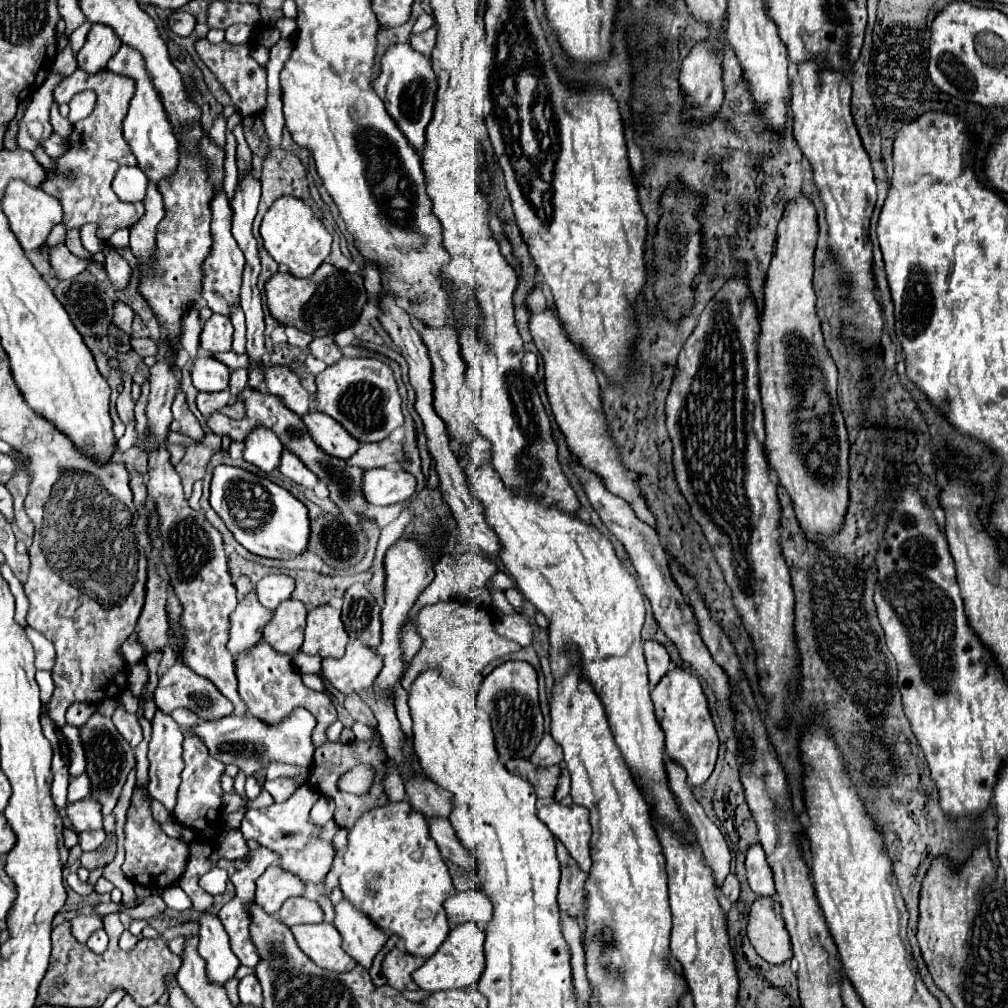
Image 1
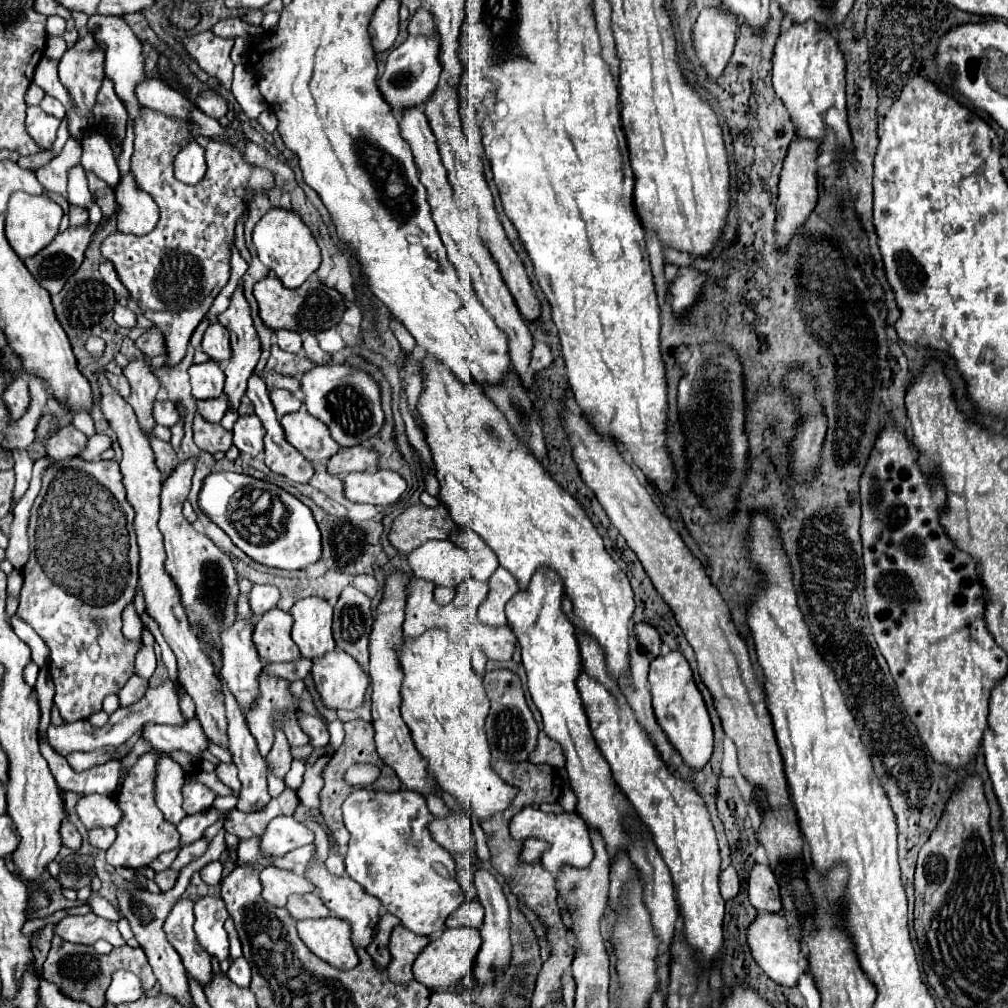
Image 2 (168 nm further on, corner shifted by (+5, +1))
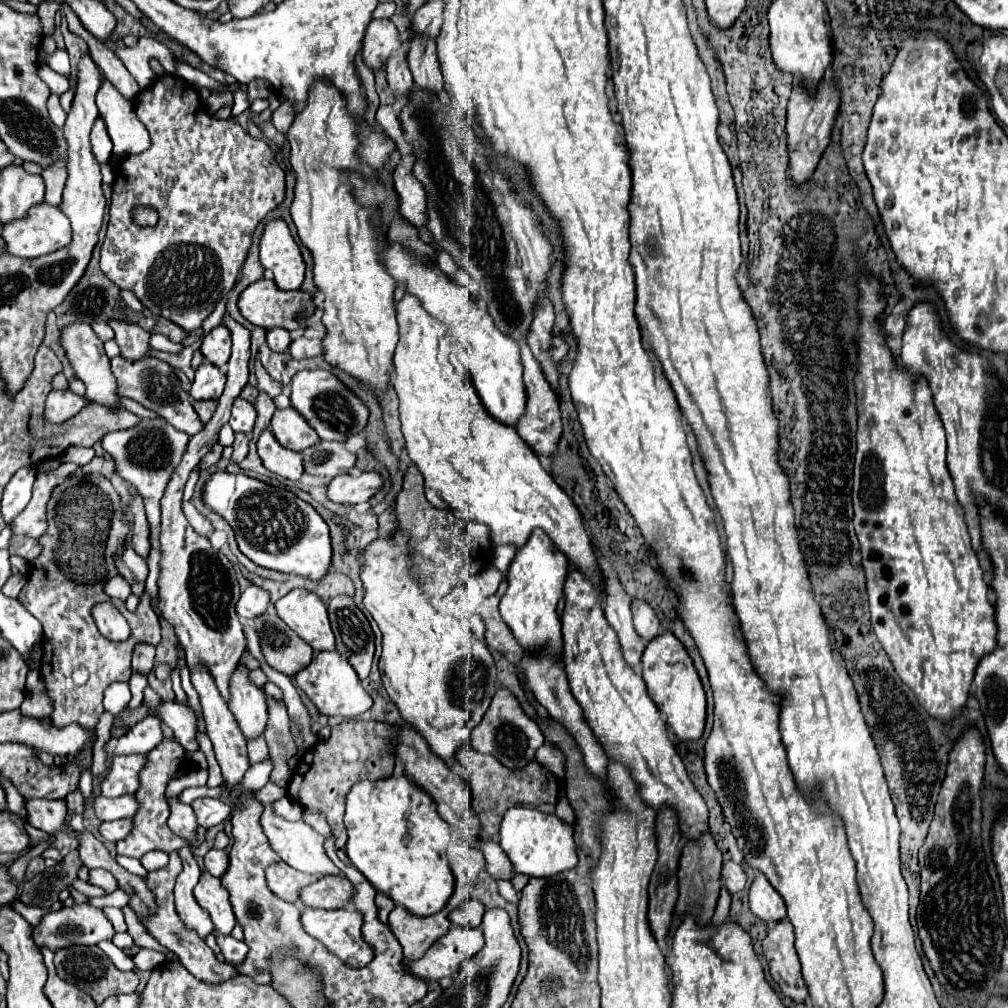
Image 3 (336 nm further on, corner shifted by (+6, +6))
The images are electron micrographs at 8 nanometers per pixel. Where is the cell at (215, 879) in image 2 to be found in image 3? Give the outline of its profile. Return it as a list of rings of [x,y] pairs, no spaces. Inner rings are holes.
[[[212,848],[206,856],[204,856],[204,870],[210,872],[212,876],[222,876],[228,868],[228,854],[224,850],[216,850]]]

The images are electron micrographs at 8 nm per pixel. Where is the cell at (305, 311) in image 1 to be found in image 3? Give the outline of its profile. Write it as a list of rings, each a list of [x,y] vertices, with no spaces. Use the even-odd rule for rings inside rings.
[[[258,280],[254,284],[250,284],[238,300],[238,308],[242,312],[242,316],[246,320],[250,320],[256,326],[262,326],[266,330],[270,328],[286,328],[286,330],[298,330],[298,328],[306,328],[308,318],[314,314],[316,306],[314,306],[314,296],[310,292],[304,290],[280,290],[276,286],[274,280]]]

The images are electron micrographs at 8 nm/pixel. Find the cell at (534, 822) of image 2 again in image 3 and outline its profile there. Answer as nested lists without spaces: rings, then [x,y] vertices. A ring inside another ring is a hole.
[[[514,806],[506,812],[500,826],[500,846],[510,858],[516,872],[546,878],[578,866],[578,848],[574,828],[556,814],[544,814],[532,806]]]

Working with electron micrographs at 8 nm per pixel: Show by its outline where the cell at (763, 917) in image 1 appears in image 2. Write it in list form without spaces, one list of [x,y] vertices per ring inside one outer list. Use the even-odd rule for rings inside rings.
[[[759,913],[747,931],[747,941],[751,947],[753,959],[775,983],[787,985],[787,987],[797,985],[799,977],[805,973],[805,969],[801,969],[801,965],[799,965],[801,943],[799,943],[797,929],[793,931],[793,927],[777,913]]]

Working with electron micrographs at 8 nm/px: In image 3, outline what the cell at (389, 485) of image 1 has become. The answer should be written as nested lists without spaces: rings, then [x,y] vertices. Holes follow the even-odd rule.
[[[378,472],[342,474],[328,484],[328,498],[340,504],[368,502],[382,486],[384,486],[384,478]]]

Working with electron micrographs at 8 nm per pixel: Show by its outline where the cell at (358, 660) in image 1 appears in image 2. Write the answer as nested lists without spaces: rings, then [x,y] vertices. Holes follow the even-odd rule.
[[[339,649],[313,659],[311,677],[323,705],[329,709],[355,711],[365,701],[367,675],[351,655]]]

